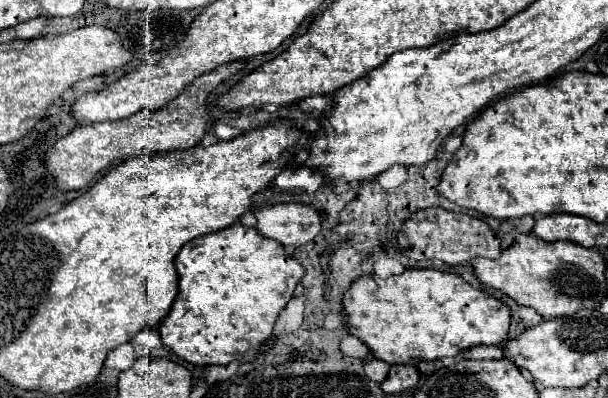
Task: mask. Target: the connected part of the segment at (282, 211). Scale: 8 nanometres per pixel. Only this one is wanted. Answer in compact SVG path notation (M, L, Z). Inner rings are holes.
M283 202L255 210L255 228L285 246L301 246L321 232L321 216L311 204Z

